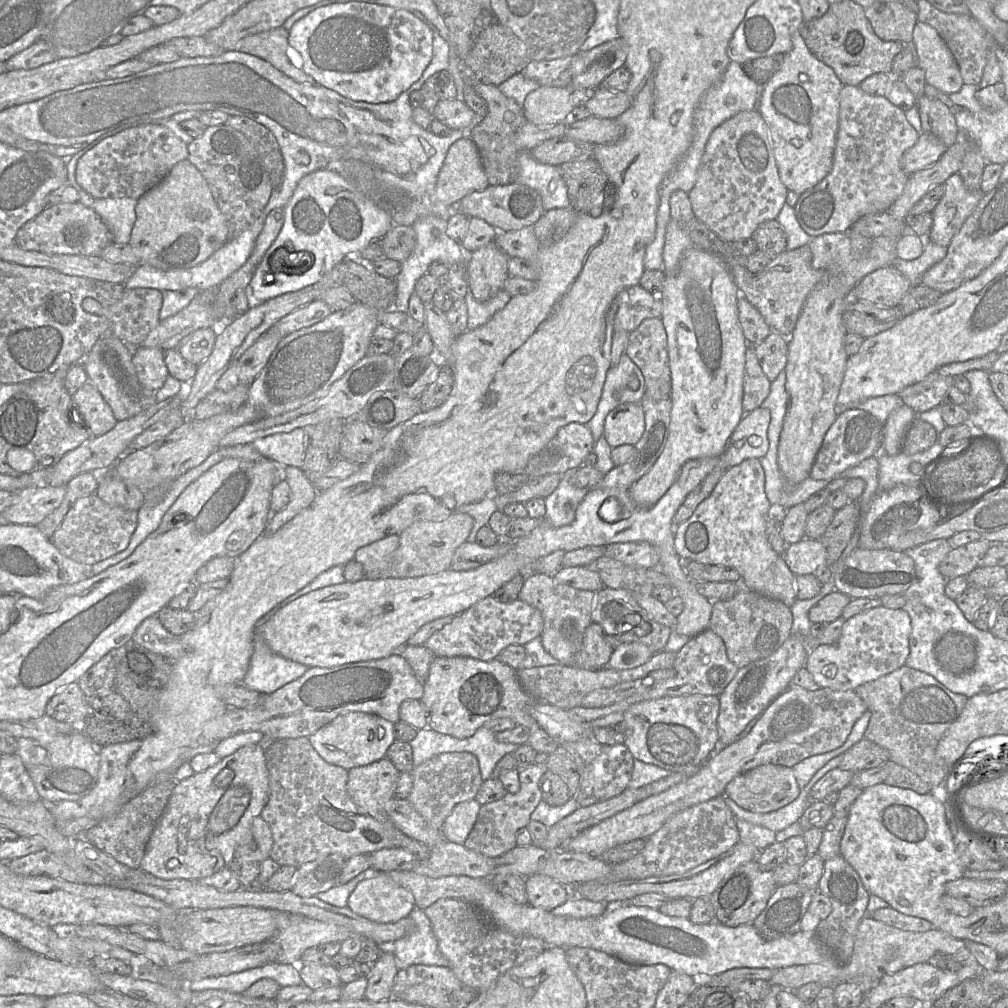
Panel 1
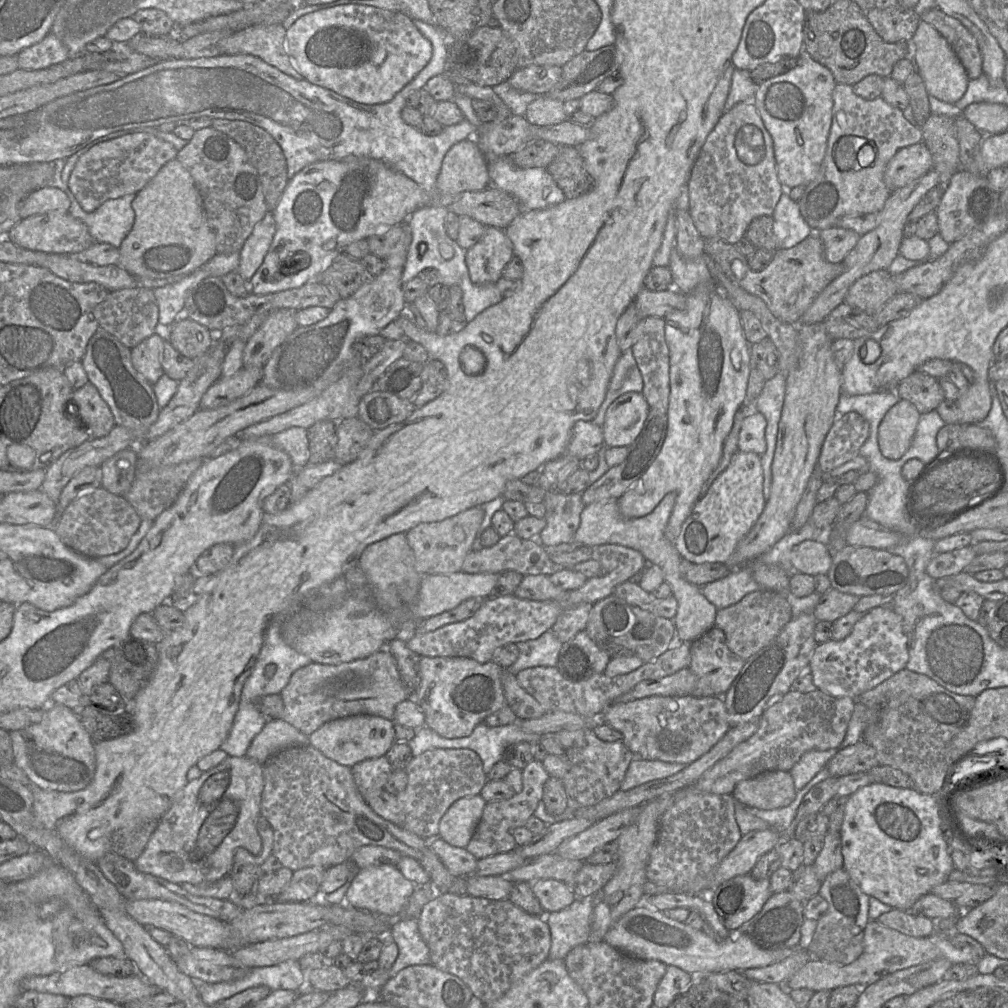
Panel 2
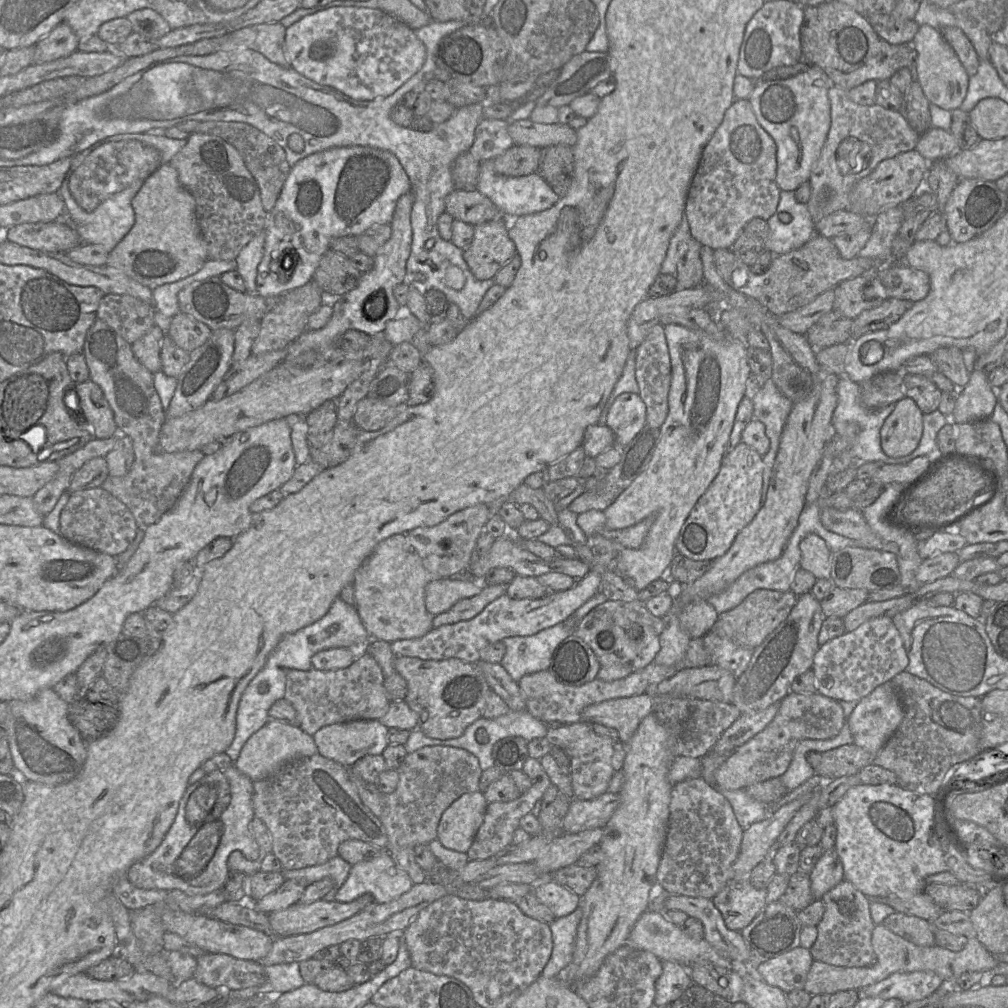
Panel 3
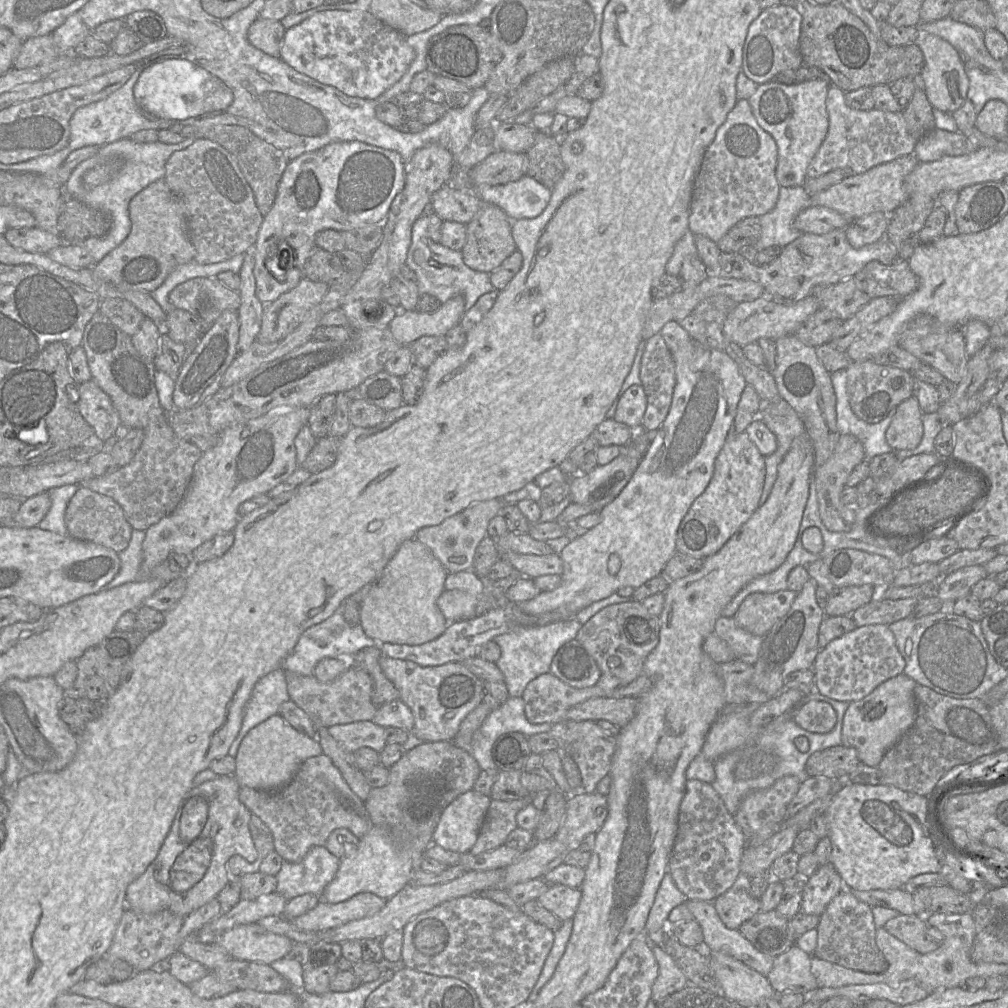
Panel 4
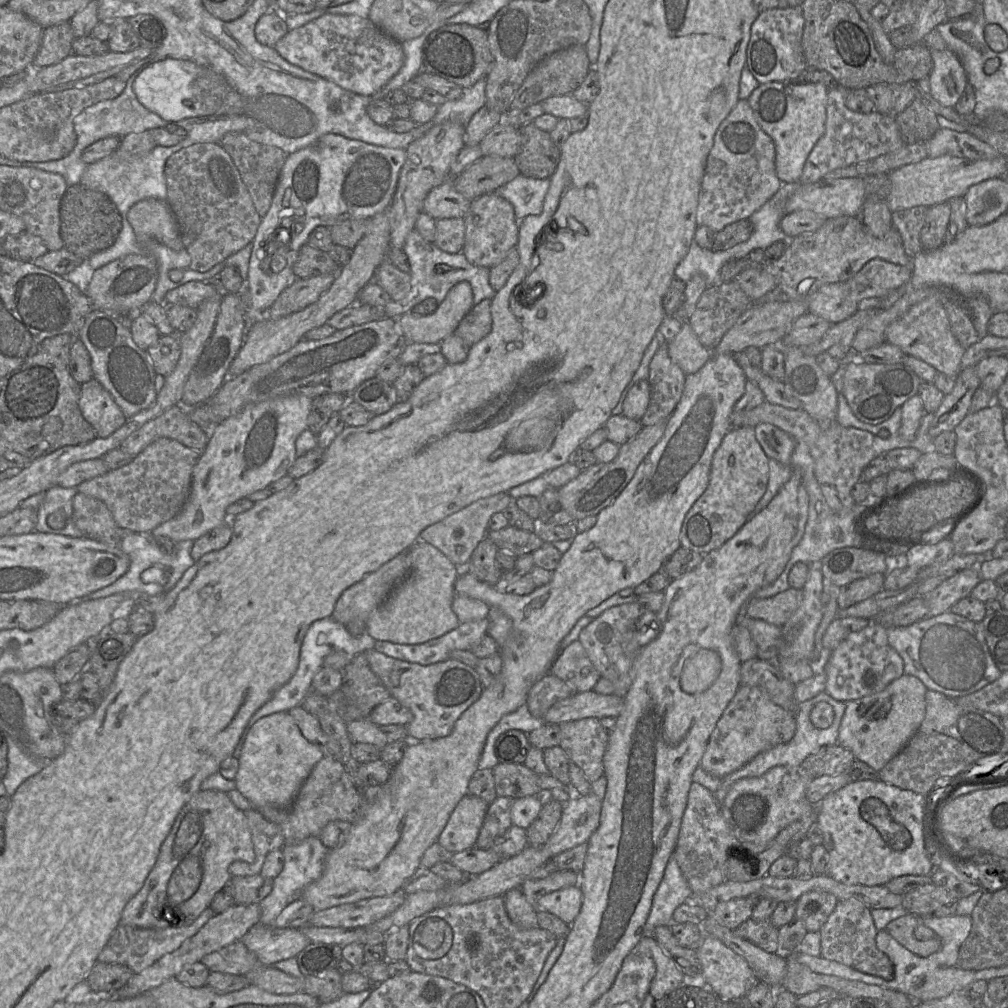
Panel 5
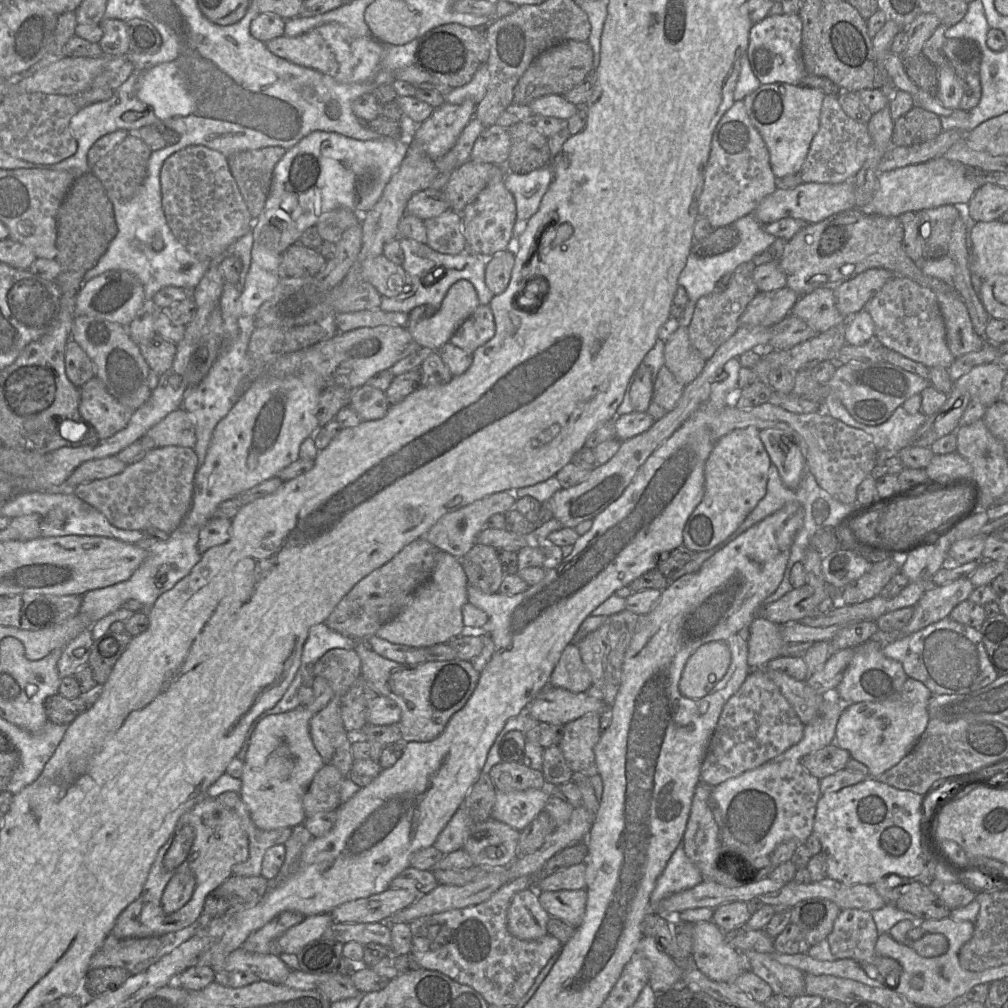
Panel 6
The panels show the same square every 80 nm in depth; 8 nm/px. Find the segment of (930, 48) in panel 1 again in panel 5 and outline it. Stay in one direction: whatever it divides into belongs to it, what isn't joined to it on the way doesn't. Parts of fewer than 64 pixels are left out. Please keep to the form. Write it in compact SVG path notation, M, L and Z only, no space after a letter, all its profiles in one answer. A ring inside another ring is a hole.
M950 49L930 50L930 55L933 67L927 78L929 93L942 106L953 108L967 86L967 75Z

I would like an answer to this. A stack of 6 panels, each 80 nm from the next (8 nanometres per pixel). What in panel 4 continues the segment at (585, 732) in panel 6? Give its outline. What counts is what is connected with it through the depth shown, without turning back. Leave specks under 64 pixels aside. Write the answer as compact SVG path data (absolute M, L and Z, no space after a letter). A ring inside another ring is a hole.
M590 720L559 722L553 724L549 733L557 742L557 750L570 756L578 766L582 780L580 791L594 793L598 782L610 773L616 751L616 737L606 734L595 721Z

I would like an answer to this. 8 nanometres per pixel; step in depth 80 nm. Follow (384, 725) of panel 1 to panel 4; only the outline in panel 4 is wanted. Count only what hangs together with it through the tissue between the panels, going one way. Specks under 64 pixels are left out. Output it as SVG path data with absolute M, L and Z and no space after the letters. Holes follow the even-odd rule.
M357 721L327 728L329 734L347 751L353 753L362 747L381 752L386 746L385 728L370 721Z

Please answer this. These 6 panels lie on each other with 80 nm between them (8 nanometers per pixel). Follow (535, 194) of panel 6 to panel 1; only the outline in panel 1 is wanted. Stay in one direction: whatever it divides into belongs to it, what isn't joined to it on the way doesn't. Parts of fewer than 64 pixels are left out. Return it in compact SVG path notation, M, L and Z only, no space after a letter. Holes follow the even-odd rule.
M531 150L519 151L518 176L515 182L535 190L541 196L545 212L571 206L559 166L537 161Z

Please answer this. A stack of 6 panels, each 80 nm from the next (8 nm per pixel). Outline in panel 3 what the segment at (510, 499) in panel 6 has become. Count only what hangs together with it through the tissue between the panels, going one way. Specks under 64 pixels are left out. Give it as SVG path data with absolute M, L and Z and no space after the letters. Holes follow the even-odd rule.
M478 504L458 511L438 525L417 527L407 533L411 545L420 556L423 566L434 578L449 578L466 571L473 559L473 550L485 525L494 513L487 504Z

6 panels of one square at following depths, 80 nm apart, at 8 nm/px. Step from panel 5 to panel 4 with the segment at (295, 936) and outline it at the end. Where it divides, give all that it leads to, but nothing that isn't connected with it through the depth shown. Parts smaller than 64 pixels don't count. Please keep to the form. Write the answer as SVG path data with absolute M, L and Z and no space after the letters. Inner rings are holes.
M257 923L235 926L225 931L214 944L224 948L229 956L234 959L260 962L266 965L286 958L295 946L288 937L272 933Z

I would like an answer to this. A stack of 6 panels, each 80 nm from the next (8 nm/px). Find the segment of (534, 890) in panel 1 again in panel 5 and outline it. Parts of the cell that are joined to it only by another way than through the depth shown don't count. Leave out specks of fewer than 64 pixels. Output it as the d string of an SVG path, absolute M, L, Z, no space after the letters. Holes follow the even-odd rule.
M578 885L569 886L543 895L536 907L554 914L564 923L571 925L580 913L583 894Z

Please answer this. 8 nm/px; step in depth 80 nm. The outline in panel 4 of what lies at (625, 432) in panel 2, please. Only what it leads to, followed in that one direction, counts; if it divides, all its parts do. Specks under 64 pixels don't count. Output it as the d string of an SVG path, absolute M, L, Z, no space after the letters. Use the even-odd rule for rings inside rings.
M633 385L620 397L613 419L633 430L642 429L642 421L647 408L643 386Z

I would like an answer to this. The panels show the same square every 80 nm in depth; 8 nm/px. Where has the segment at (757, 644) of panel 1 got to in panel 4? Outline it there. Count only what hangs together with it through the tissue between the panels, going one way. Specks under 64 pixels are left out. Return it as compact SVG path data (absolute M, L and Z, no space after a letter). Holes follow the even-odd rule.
M791 590L751 594L740 605L734 620L745 631L765 637L787 614L797 595Z

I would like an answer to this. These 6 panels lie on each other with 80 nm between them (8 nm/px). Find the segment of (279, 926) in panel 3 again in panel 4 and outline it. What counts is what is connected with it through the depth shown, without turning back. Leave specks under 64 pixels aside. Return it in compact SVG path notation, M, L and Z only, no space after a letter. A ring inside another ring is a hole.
M363 892L343 902L331 904L320 900L307 913L291 922L304 931L324 931L379 912L387 900L373 893Z

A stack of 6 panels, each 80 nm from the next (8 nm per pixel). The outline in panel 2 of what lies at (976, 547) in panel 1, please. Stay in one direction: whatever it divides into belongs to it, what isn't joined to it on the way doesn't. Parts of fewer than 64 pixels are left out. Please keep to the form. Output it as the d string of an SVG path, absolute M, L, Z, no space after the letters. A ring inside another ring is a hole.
M973 545L936 554L927 566L927 573L935 580L959 574L976 556Z

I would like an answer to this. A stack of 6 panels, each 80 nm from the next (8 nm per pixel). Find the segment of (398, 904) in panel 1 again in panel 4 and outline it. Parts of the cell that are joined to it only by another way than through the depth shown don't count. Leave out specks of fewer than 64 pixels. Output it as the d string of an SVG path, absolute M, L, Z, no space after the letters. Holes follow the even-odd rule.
M373 826L359 839L354 854L339 859L338 871L320 897L320 900L331 904L343 902L363 892L373 893L388 900L409 884L413 870L411 859L404 857L387 832L378 826Z

